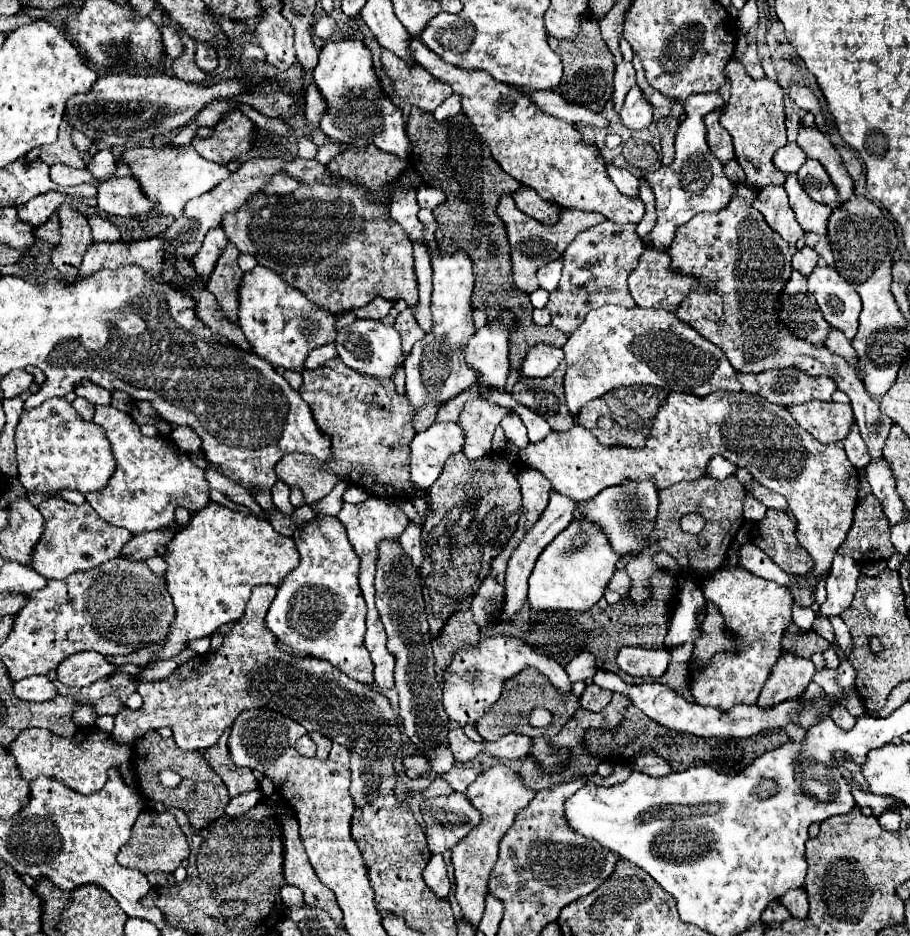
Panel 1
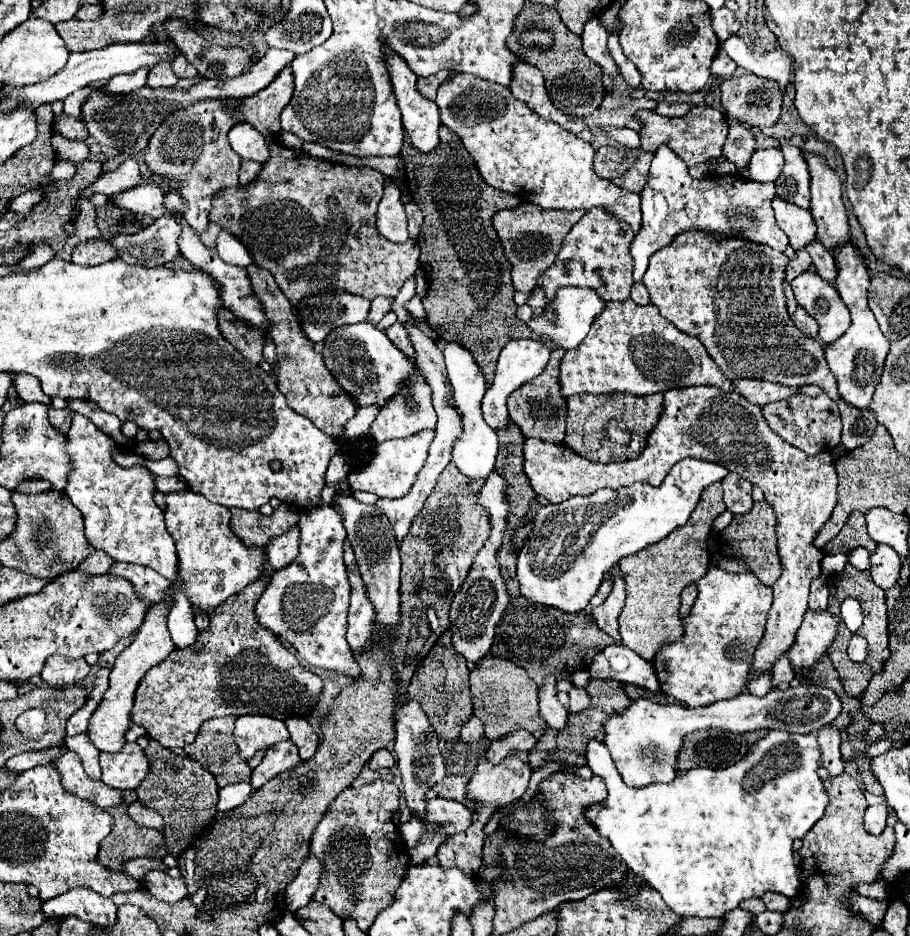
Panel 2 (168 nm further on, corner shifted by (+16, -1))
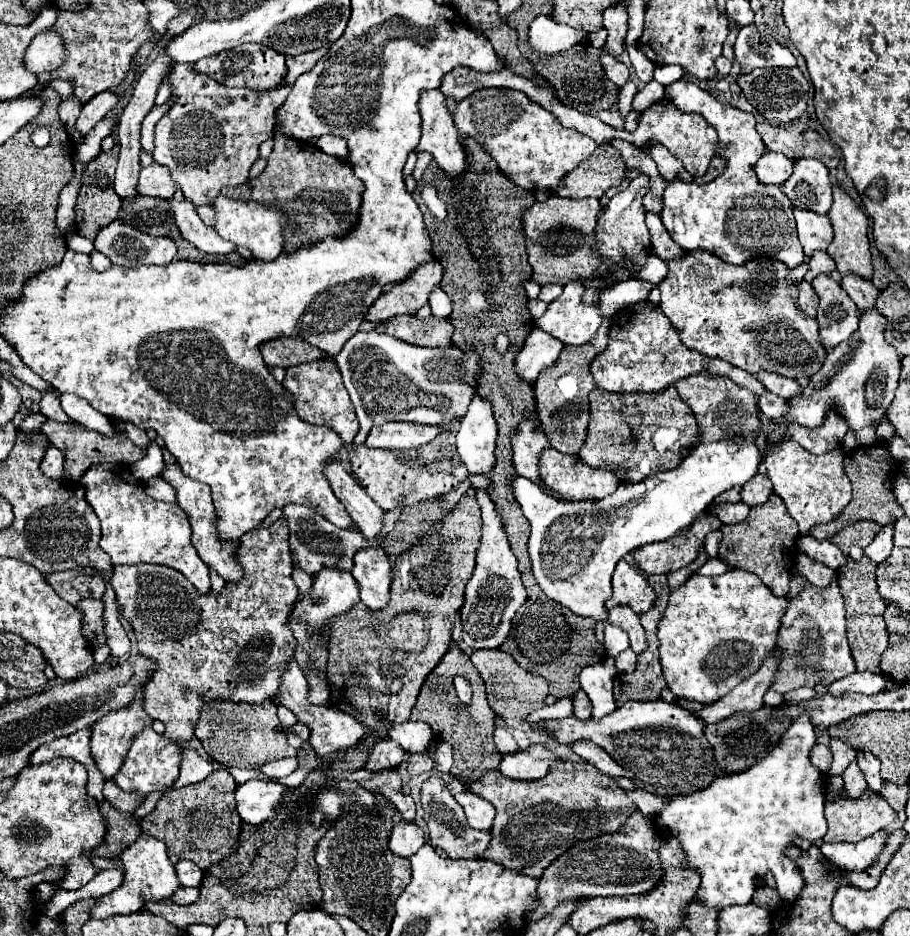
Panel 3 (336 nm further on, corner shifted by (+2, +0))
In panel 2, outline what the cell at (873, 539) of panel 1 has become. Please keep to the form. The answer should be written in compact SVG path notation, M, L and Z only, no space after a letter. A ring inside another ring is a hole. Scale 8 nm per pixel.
M854 512L852 518L840 530L840 534L836 538L832 538L832 542L828 542L828 546L824 546L824 554L838 554L838 552L850 554L858 546L866 548L868 552L874 552L878 544L866 532L864 514Z

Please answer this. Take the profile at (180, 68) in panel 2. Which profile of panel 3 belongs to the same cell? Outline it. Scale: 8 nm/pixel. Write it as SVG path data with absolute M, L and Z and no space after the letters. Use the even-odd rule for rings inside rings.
M186 63L174 65L170 83L178 99L156 123L154 161L170 169L184 197L194 207L212 205L224 187L248 181L250 167L258 159L258 147L272 137L274 113L286 101L290 87L284 85L268 91L226 87Z

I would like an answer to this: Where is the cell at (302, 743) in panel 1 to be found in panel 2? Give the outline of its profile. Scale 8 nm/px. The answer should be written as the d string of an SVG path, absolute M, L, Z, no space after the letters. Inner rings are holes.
M290 740L274 744L272 748L266 750L266 756L260 762L260 766L254 768L252 780L250 780L252 788L256 790L256 788L264 786L268 780L272 780L274 776L278 776L280 772L294 768L298 762L300 762L298 750L296 750L296 746Z

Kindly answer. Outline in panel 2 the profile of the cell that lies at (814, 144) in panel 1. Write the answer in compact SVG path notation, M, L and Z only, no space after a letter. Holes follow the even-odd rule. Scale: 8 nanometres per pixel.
M804 154L808 168L810 168L810 176L812 176L812 184L810 184L810 194L812 194L812 204L810 204L810 212L812 218L818 226L818 242L822 242L822 246L826 246L826 250L834 252L836 248L844 246L850 242L850 232L848 232L848 216L846 216L846 208L842 202L842 184L840 178L834 174L834 170L830 170L822 158L812 156L812 154Z

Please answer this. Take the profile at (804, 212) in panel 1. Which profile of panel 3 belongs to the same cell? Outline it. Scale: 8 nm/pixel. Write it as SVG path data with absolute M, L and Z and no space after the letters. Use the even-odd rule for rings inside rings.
M794 209L798 239L804 253L810 257L816 249L826 249L832 243L832 225L826 215L818 215L808 209Z

